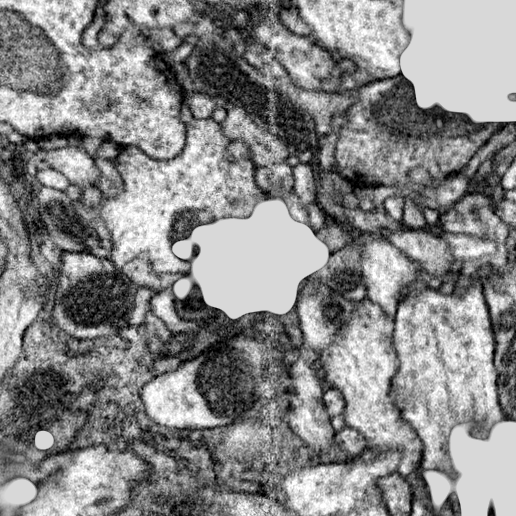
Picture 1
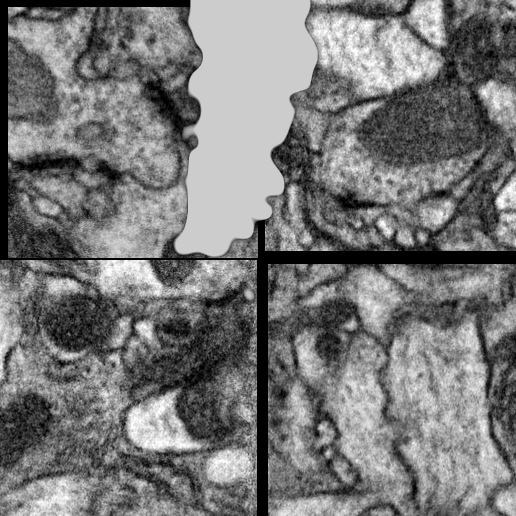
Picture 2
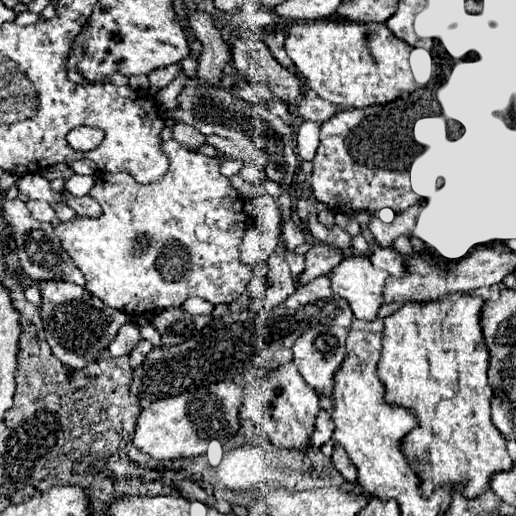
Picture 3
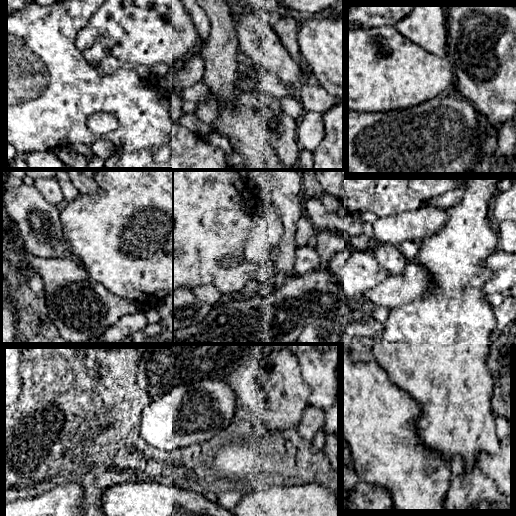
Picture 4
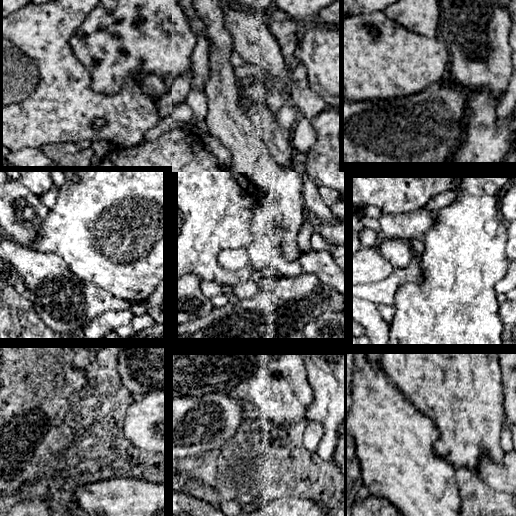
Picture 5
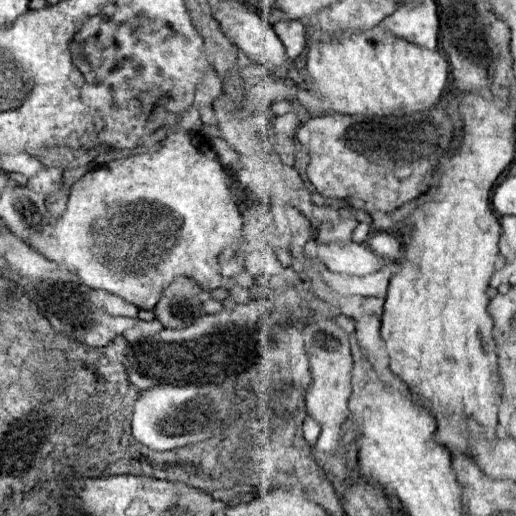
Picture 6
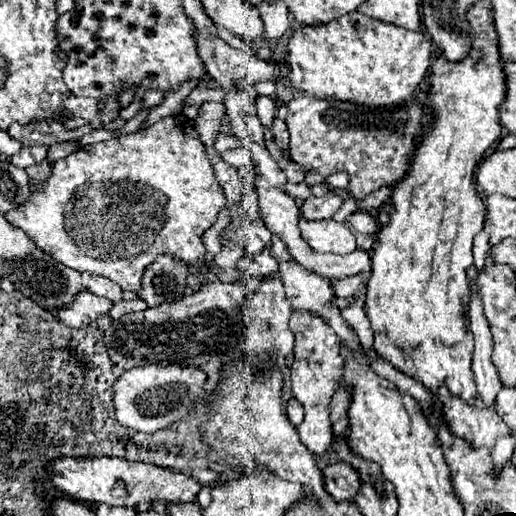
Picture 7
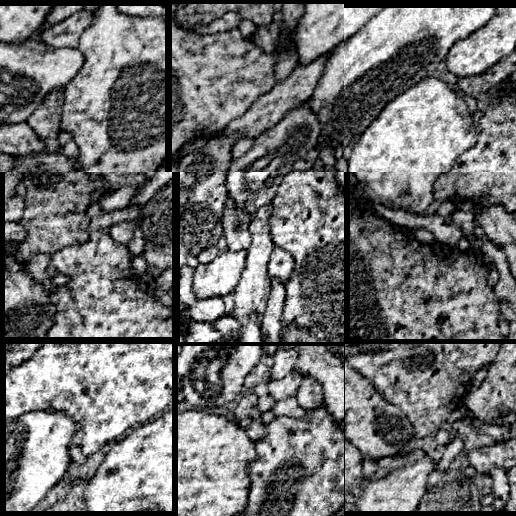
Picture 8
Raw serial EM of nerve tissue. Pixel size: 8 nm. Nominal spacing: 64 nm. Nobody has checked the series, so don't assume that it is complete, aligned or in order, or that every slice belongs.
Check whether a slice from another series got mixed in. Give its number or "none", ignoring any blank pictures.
8

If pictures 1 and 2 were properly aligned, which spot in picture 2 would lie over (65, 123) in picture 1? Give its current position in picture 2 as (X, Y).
(60, 151)

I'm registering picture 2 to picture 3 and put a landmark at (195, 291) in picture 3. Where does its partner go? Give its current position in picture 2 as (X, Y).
(190, 287)

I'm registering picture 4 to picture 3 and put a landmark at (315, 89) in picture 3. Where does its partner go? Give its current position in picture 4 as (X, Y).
(322, 77)

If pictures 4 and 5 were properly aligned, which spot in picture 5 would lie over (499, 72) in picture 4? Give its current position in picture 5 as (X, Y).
(493, 55)

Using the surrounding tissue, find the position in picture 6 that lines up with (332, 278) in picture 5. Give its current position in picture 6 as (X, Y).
(326, 285)

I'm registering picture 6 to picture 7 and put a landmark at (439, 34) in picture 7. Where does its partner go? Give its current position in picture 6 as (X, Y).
(456, 54)

